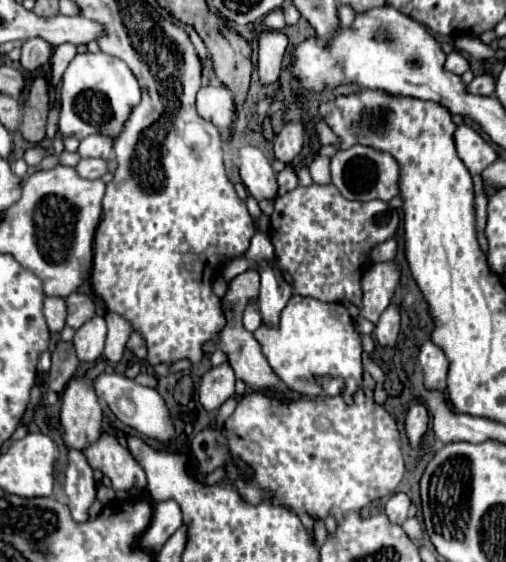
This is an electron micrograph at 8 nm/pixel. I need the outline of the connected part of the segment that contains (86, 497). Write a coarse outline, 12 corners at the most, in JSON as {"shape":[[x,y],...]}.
{"shape":[[67,452],[65,492],[75,522],[95,502],[93,468]]}

